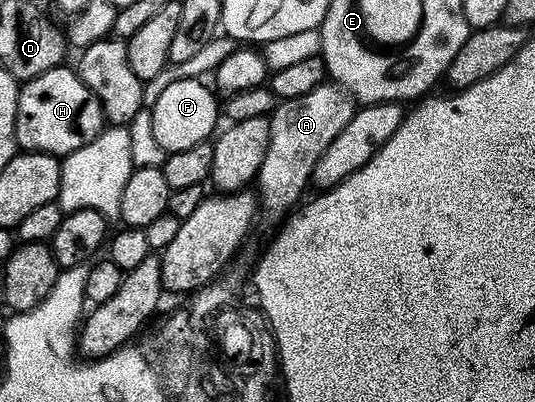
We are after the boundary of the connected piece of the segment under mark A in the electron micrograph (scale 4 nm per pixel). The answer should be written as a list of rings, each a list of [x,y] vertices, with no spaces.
[[[337,84],[317,86],[304,96],[284,98],[275,105],[274,113],[269,115],[268,153],[264,155],[264,164],[260,164],[256,179],[256,197],[263,215],[285,219],[299,205],[302,189],[311,185],[316,160],[320,160],[328,144],[348,128],[355,109],[356,100]]]

